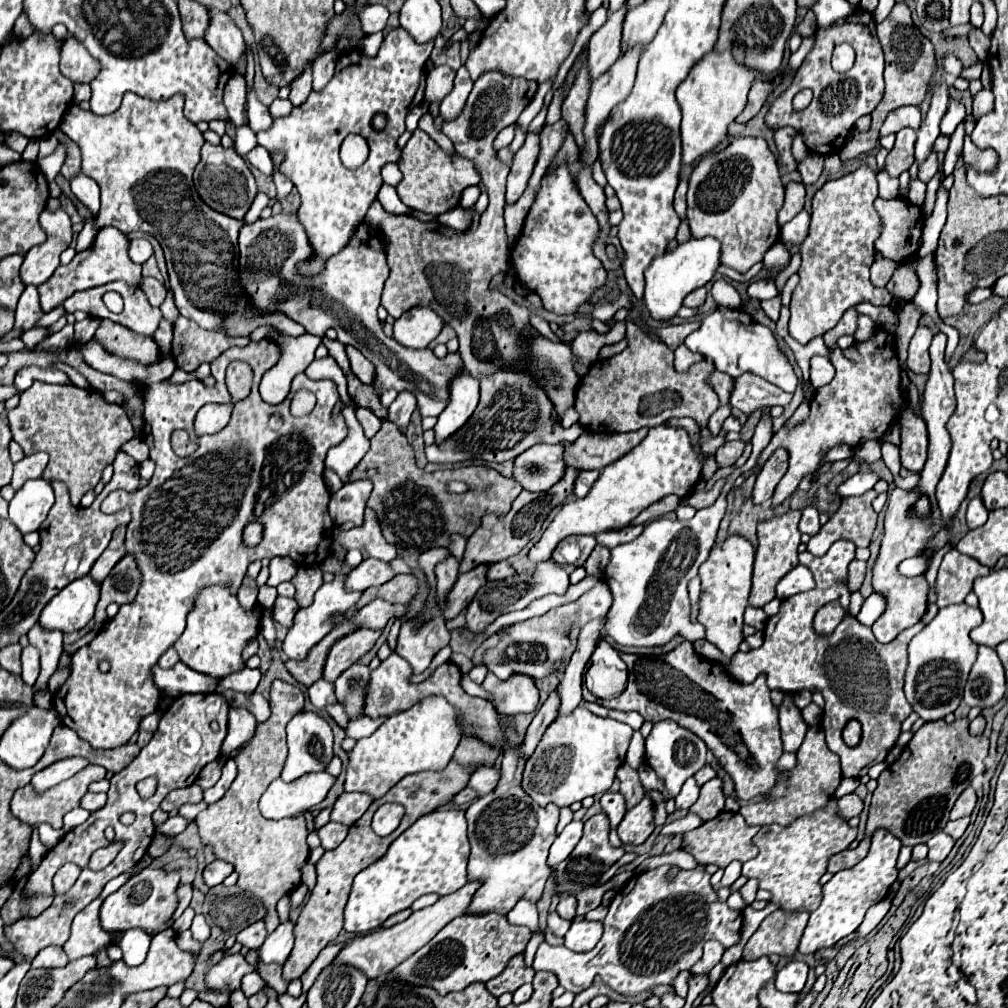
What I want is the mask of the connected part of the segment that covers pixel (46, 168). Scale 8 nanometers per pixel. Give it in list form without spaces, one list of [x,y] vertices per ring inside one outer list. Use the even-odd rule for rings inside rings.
[[[58,144],[56,152],[52,152],[52,156],[38,160],[40,171],[43,172],[49,183],[54,181],[55,176],[60,173],[64,158],[66,158],[66,148],[64,148],[64,144]]]

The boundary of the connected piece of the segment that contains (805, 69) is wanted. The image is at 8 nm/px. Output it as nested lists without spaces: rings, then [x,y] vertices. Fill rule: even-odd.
[[[856,10],[846,20],[840,20],[828,28],[818,28],[814,34],[816,34],[816,42],[814,42],[812,50],[806,54],[792,84],[770,104],[764,122],[770,130],[790,126],[796,132],[802,132],[804,144],[806,144],[806,148],[810,148],[810,152],[830,156],[830,154],[838,154],[842,150],[846,136],[852,130],[854,122],[860,116],[870,114],[882,100],[884,52],[880,48],[880,42],[876,40],[876,22],[874,22],[872,14],[866,10]],[[842,42],[848,42],[854,46],[856,62],[848,72],[838,74],[830,66],[830,56],[832,56],[834,46],[842,44]],[[802,88],[810,88],[814,92],[814,98],[806,110],[794,112],[792,98]]]

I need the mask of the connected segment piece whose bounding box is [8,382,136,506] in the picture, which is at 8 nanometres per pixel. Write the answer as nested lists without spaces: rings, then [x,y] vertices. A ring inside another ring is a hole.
[[[34,382],[22,392],[20,404],[8,410],[8,420],[12,436],[22,446],[24,454],[42,450],[50,456],[44,478],[64,482],[70,488],[74,506],[78,506],[80,498],[100,482],[102,470],[114,462],[120,446],[136,436],[136,428],[126,418],[122,406],[106,404],[98,392],[76,386]]]

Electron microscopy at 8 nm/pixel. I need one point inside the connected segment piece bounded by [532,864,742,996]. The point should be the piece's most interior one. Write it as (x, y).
(655, 927)

